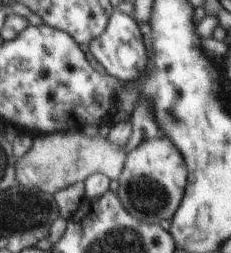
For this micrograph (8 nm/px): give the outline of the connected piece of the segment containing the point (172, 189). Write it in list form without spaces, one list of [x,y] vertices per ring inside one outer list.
[[[162,136],[144,140],[127,153],[125,165],[117,181],[117,199],[121,201],[125,211],[138,221],[159,224],[161,221],[171,220],[179,208],[188,173],[179,149],[167,137]]]

